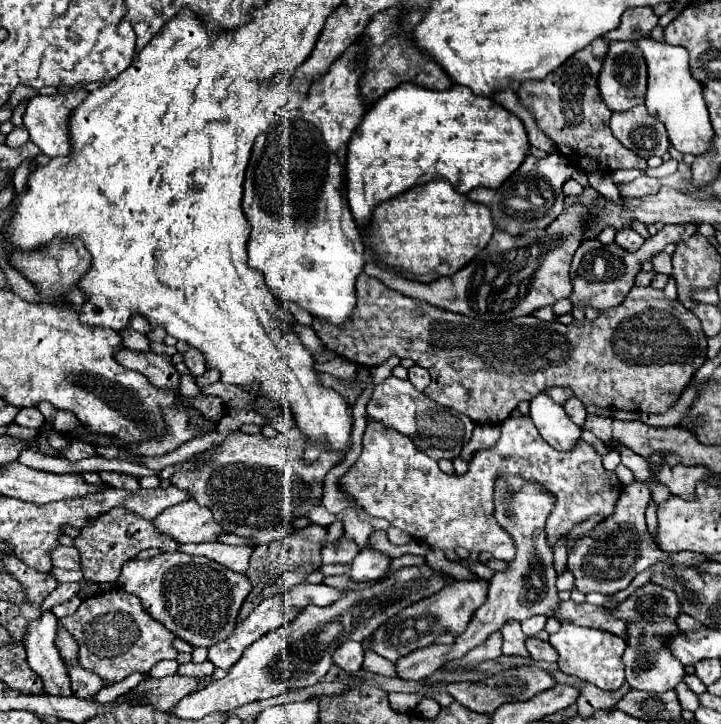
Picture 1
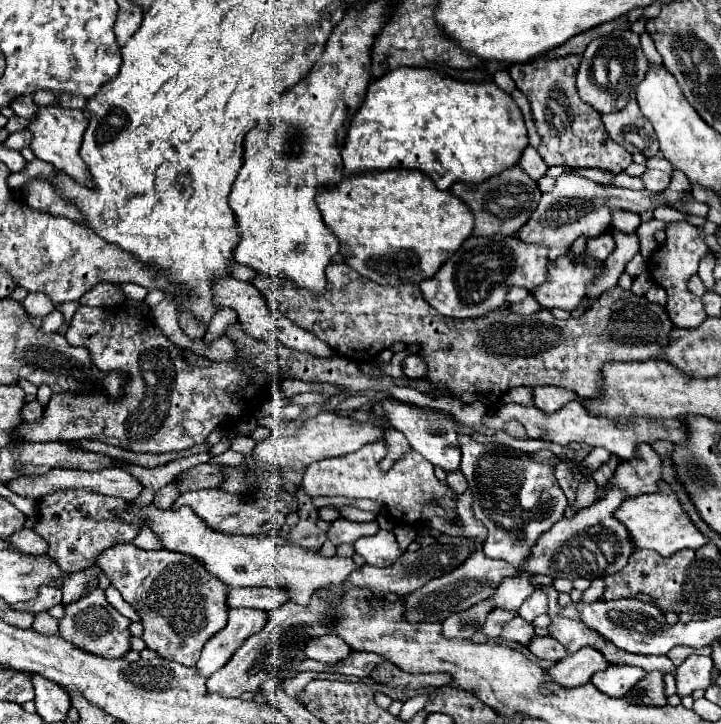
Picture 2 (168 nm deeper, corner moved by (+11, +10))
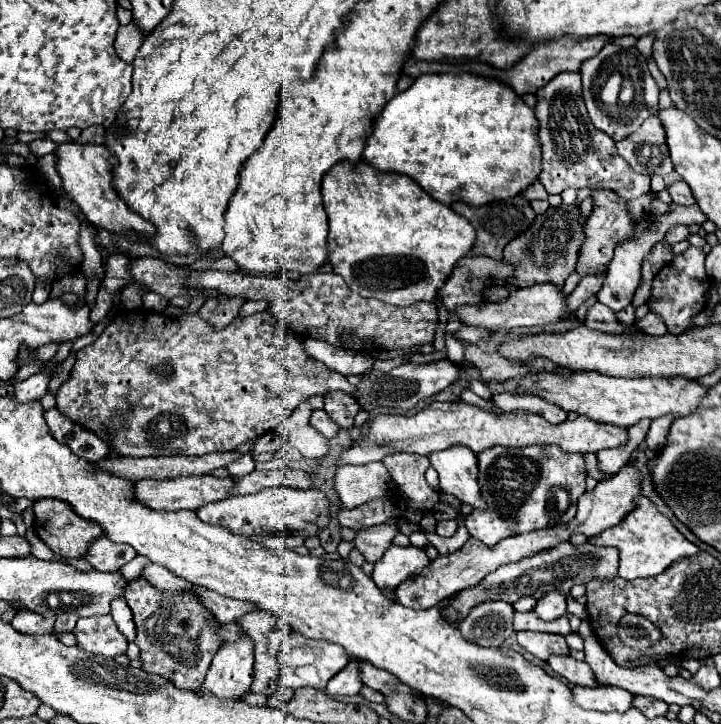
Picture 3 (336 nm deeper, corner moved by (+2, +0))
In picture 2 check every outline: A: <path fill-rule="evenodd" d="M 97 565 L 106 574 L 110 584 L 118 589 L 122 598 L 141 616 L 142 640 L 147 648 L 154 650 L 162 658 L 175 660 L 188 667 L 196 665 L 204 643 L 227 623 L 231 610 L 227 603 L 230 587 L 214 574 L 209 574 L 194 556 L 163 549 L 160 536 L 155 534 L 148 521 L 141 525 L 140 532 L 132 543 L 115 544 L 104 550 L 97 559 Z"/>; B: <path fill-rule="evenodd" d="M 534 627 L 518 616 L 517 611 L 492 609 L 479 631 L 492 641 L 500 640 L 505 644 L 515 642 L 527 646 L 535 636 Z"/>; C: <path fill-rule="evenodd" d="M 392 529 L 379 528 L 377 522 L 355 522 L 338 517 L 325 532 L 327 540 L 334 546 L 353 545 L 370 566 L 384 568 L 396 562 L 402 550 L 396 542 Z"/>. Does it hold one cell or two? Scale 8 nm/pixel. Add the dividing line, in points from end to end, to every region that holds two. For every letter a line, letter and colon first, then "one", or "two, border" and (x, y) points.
A: two, border (130, 543), (144, 549), (162, 549)
B: two, border (516, 615), (501, 628), (499, 639)
C: two, border (379, 529), (370, 535), (359, 537), (353, 544)

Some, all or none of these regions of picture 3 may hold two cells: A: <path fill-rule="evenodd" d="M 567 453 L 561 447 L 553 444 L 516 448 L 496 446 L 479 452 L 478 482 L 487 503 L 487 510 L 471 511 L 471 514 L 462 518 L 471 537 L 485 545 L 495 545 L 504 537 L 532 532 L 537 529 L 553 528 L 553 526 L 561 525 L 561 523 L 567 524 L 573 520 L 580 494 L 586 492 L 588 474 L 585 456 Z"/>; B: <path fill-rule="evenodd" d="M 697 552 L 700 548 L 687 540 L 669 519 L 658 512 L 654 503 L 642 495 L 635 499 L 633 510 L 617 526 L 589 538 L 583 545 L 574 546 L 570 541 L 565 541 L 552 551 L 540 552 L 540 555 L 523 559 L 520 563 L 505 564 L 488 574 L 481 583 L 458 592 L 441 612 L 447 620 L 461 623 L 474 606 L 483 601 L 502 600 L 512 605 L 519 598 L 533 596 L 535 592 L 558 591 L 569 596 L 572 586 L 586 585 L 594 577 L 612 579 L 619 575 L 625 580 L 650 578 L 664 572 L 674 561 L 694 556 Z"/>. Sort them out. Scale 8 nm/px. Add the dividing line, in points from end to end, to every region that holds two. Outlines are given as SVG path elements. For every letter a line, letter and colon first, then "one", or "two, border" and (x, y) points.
A: one
B: two, border (588, 541), (594, 545), (612, 546), (617, 551), (618, 574)

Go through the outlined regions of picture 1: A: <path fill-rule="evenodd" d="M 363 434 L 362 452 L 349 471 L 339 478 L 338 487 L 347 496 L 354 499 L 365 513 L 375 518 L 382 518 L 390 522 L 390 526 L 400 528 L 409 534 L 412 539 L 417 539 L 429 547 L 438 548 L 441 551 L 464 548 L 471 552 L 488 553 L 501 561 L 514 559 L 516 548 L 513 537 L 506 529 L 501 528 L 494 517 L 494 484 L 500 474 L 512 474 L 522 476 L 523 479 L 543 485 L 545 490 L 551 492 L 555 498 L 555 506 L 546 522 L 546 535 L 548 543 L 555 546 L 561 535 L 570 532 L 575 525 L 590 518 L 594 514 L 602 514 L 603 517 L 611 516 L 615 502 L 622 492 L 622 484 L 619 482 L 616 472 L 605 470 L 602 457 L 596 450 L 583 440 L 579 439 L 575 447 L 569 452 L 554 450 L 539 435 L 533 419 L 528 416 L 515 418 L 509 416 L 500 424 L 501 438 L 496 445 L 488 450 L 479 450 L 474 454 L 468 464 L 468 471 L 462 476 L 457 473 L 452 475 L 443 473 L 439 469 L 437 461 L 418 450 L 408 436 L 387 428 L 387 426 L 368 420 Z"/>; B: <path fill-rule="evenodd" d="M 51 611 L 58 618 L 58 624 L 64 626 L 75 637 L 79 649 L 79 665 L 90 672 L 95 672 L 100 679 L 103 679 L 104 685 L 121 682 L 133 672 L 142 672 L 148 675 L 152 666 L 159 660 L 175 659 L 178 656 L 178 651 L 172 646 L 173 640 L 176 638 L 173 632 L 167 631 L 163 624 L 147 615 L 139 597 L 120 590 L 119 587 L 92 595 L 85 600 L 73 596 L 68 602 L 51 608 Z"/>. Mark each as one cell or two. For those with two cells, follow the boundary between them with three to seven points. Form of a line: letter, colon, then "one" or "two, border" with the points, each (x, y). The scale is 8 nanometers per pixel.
A: one
B: two, border (83, 600), (71, 615), (66, 615), (58, 620)

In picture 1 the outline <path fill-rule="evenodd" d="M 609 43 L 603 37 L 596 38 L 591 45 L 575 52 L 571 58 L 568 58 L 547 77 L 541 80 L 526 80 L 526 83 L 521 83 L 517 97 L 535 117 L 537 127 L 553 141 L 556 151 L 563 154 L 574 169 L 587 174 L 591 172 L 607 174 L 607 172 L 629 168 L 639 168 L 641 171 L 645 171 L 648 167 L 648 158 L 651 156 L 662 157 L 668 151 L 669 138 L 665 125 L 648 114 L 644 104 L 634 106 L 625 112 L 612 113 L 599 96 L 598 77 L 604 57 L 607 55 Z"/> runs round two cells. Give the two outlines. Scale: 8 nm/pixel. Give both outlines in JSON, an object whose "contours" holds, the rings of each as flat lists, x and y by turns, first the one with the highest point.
{"contours":[[[603,37,596,38,547,77,521,83,517,97,535,117,537,127,553,141,556,151,563,154,574,169,587,174,607,174,629,168,645,171,647,160,625,148,613,136,609,126,612,112,599,96,598,77,609,43]],[[644,104,634,106,625,112,612,113,609,126,613,136,619,140,620,144,644,160,651,158,651,156,662,157,670,148,665,125,648,114]]]}

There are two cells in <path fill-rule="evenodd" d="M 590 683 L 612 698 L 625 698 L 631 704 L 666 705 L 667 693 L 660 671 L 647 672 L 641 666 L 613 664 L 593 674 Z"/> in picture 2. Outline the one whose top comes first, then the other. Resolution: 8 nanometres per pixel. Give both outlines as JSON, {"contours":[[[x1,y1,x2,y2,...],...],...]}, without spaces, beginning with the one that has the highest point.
{"contours":[[[616,663,608,666,604,671,593,674,590,683,601,693,618,699,626,695,639,680,643,680,648,674,641,666]],[[649,672,646,678,639,680,626,695,623,696,631,704,657,706,666,705,667,693,663,682,663,673]]]}

